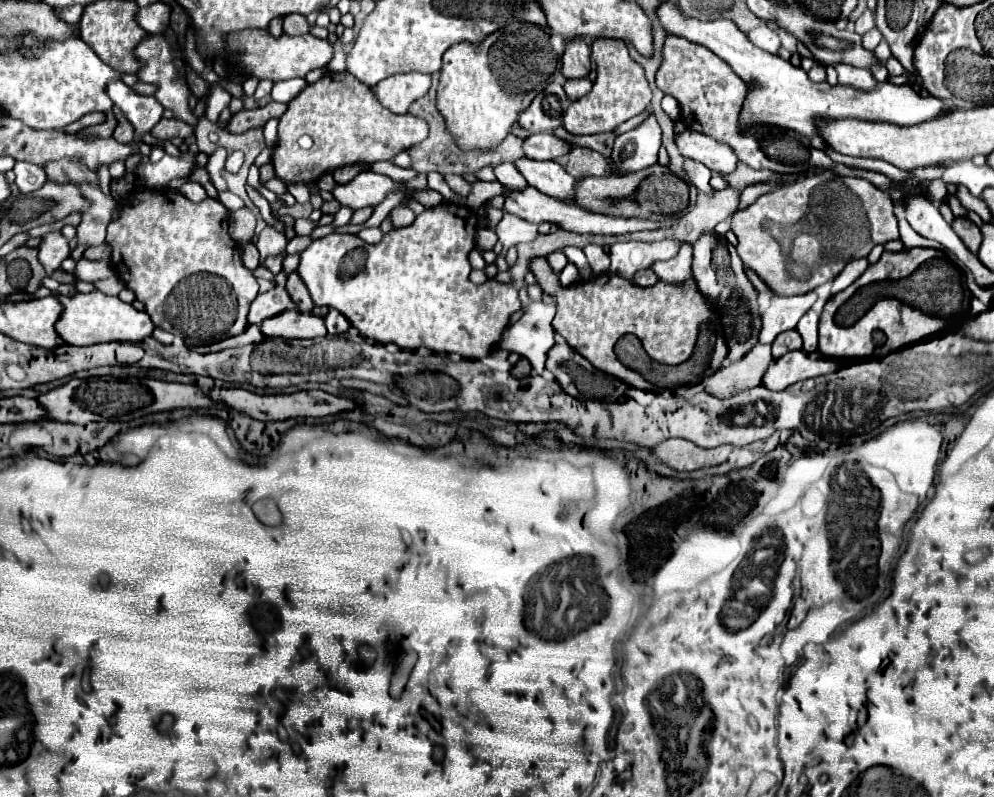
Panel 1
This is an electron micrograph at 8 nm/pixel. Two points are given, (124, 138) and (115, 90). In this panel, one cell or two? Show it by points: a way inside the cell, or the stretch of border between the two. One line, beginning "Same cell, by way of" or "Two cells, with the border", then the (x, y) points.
Two cells, with the border (114, 105), (124, 113), (126, 118), (133, 125), (136, 138)

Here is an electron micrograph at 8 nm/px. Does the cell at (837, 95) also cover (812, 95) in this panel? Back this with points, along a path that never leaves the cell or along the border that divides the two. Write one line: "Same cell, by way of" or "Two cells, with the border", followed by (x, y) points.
Same cell, by way of (826, 96)

